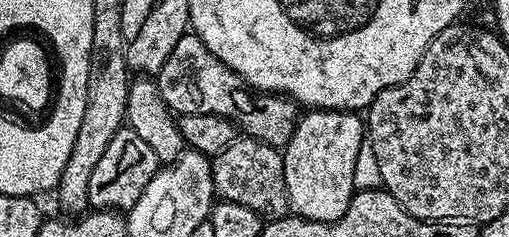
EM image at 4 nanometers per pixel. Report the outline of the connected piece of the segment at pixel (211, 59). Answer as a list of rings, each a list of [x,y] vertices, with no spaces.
[[[188,31],[170,51],[170,59],[162,63],[154,77],[162,99],[176,115],[222,115],[235,123],[243,136],[283,150],[296,130],[298,106],[291,97],[279,93],[262,93],[253,89],[222,59],[218,59],[195,33]]]

